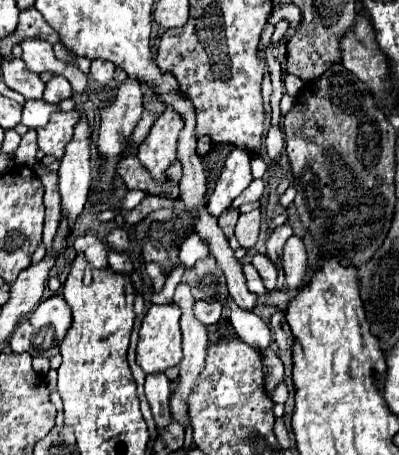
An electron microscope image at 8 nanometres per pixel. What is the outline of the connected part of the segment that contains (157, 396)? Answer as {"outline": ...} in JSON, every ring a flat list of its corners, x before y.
{"outline":[[148,374,144,392,146,392,146,400,150,404,152,416,156,420,156,430,158,430,158,434,162,434,168,428,168,424,172,422,170,406,168,406,170,380,164,374]]}

